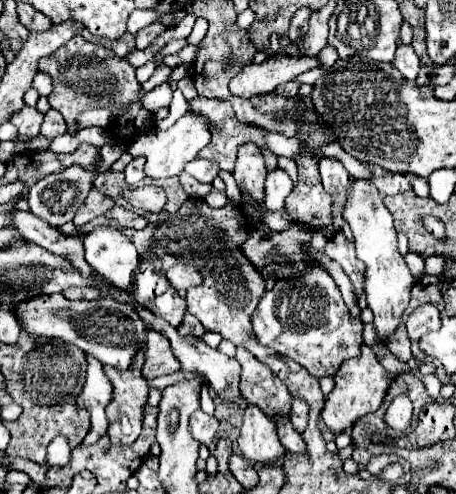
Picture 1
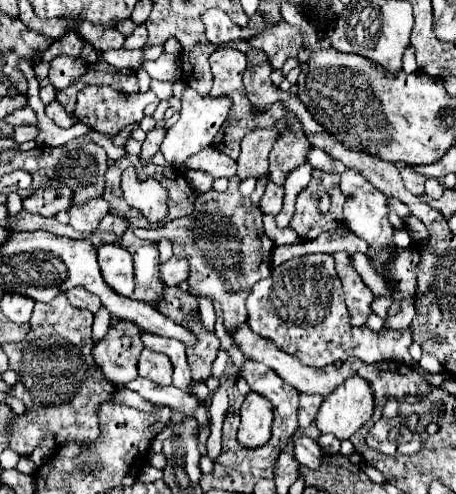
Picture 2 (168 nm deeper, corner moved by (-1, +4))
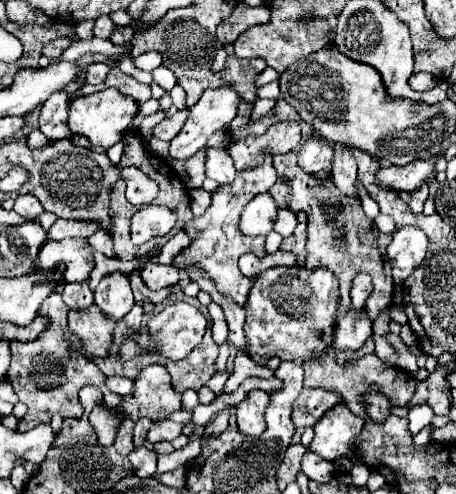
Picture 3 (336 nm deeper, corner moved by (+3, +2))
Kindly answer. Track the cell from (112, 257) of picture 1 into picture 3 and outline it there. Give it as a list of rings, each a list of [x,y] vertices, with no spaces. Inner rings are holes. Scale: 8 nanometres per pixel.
[[[111,273],[95,289],[95,305],[107,319],[121,321],[133,309],[133,293],[123,273]]]

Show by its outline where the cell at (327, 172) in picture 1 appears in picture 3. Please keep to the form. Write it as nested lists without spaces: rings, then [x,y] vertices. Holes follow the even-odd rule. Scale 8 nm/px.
[[[317,135],[309,137],[301,149],[299,149],[299,167],[307,173],[319,173],[323,169],[331,169],[331,159],[333,159],[333,149],[323,143]]]

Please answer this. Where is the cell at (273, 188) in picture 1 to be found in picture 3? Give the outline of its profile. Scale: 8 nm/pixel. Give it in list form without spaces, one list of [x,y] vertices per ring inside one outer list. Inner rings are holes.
[[[259,193],[245,209],[241,215],[241,231],[245,235],[267,235],[277,219],[277,207],[275,201],[269,193]]]

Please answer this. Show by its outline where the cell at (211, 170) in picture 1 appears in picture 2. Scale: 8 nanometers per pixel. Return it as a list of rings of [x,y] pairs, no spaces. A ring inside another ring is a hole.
[[[207,147],[199,151],[185,165],[193,171],[205,171],[213,177],[233,177],[235,175],[235,161],[229,159],[225,153],[221,153],[215,147]]]

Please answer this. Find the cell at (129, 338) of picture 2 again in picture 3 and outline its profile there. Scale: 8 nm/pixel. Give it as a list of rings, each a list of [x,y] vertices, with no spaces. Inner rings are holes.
[[[91,305],[83,311],[69,311],[69,327],[83,341],[83,349],[93,357],[107,357],[115,321],[103,319],[99,307]]]

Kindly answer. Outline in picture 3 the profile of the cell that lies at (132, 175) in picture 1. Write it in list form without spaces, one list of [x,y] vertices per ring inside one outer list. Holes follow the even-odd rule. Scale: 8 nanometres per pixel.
[[[187,109],[183,111],[177,111],[173,117],[165,117],[155,129],[153,129],[153,135],[163,139],[163,141],[171,141],[181,129],[183,129],[183,123],[187,121]]]

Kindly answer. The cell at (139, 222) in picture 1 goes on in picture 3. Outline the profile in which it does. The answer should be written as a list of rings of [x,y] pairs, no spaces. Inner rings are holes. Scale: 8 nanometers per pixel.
[[[97,229],[91,237],[89,237],[89,243],[95,251],[103,253],[105,257],[113,257],[113,239],[103,231],[103,229]]]

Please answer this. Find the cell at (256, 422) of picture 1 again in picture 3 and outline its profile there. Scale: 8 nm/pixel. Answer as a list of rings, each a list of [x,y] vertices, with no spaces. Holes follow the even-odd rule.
[[[251,391],[237,405],[237,425],[245,435],[261,435],[265,431],[265,409],[269,405],[269,393]]]

